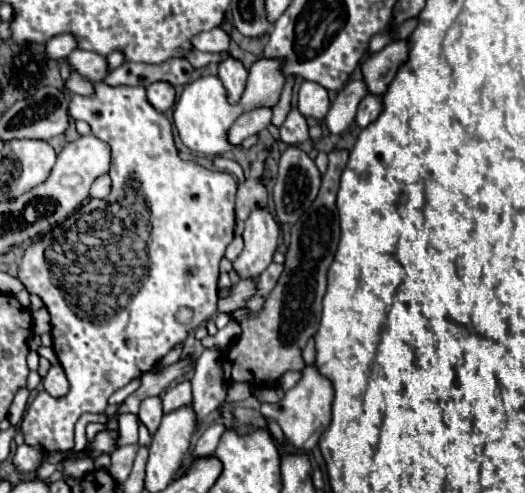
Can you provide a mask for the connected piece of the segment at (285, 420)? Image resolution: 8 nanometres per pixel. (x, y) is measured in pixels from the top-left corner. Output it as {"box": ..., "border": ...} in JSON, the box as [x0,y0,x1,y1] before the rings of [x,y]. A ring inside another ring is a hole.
{"box":[260,364,332,450],"border":[[[312,364],[312,366],[304,366],[302,378],[298,380],[298,384],[294,388],[290,388],[286,392],[284,400],[280,400],[278,404],[264,402],[260,412],[266,418],[272,418],[280,424],[288,442],[294,448],[308,450],[308,448],[314,448],[318,444],[322,432],[330,424],[330,404],[332,404],[332,382],[328,382],[328,378],[320,378],[320,372]]]}

